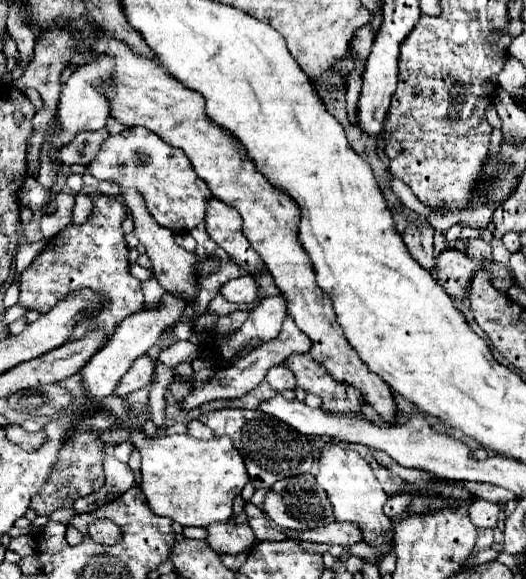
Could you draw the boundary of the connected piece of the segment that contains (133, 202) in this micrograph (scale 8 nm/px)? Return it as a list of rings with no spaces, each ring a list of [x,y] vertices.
[[[121,189],[121,201],[131,211],[131,217],[133,217],[133,223],[135,223],[133,235],[145,245],[147,255],[153,261],[153,273],[155,273],[155,279],[159,281],[159,285],[165,291],[169,291],[177,297],[189,297],[189,301],[195,303],[195,297],[197,297],[199,289],[197,289],[197,283],[195,283],[193,263],[197,263],[197,255],[179,247],[173,239],[173,233],[169,233],[169,229],[165,229],[163,225],[157,225],[157,221],[153,221],[153,217],[149,217],[149,211],[145,209],[145,199],[141,197],[141,193],[137,193],[137,189]]]

